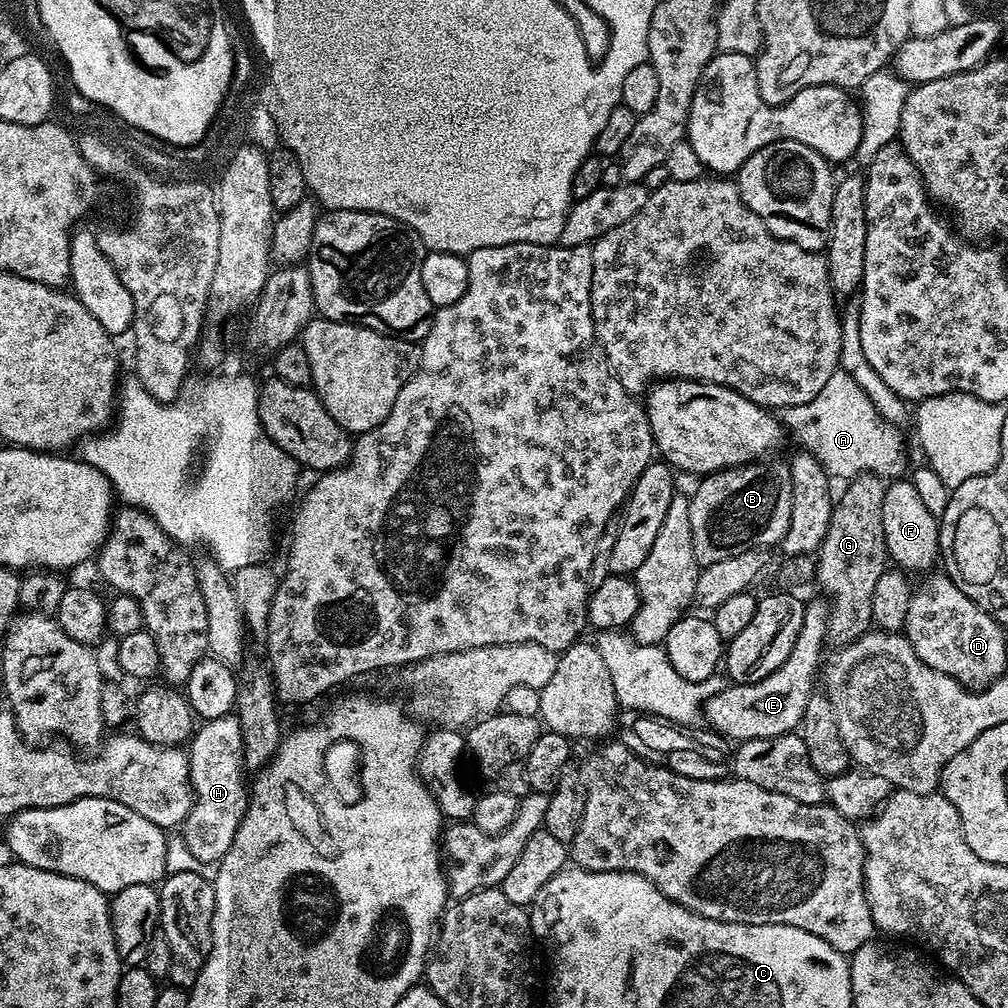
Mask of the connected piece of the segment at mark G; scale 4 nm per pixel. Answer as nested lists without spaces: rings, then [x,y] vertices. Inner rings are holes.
[[[863,472],[843,485],[844,493],[832,505],[830,526],[814,560],[814,580],[820,583],[828,605],[828,640],[836,646],[857,640],[873,627],[875,582],[890,560],[882,530],[885,487],[886,480],[872,472]]]

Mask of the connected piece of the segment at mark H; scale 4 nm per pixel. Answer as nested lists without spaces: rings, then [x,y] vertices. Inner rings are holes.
[[[233,714],[203,721],[193,731],[186,751],[192,779],[192,805],[190,814],[184,819],[182,835],[195,858],[206,863],[219,862],[230,846],[234,846],[234,834],[238,834],[250,795],[246,780],[244,784],[246,769],[238,716]]]

